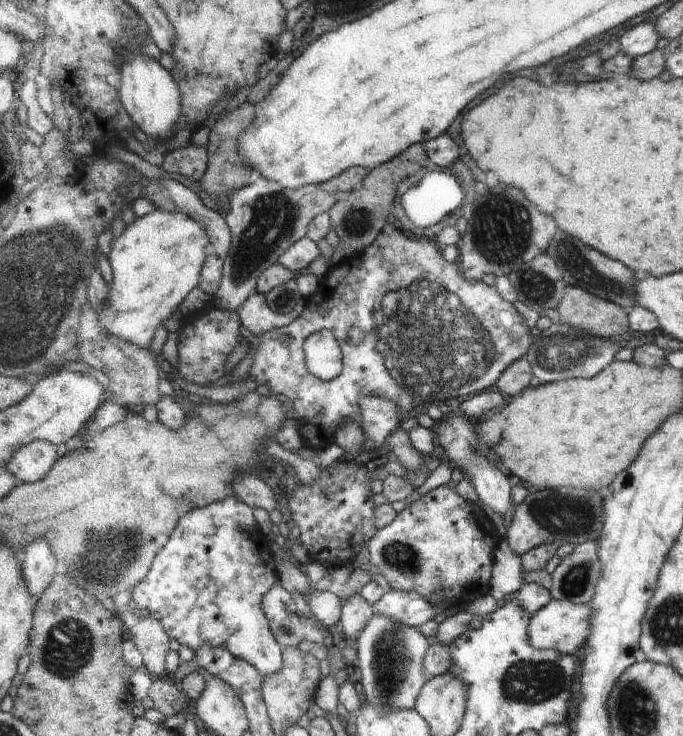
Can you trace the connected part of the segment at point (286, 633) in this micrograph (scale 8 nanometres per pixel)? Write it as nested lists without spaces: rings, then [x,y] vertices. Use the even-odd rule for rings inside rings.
[[[276,584],[264,596],[262,604],[272,637],[282,649],[328,642],[327,635],[316,628],[314,620],[298,610],[291,594],[281,584]]]

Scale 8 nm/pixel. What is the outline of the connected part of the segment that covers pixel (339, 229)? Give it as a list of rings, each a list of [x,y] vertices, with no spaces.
[[[420,143],[411,144],[402,154],[395,156],[394,159],[388,160],[387,163],[380,164],[372,170],[368,170],[361,188],[350,191],[346,198],[339,199],[328,211],[330,227],[340,239],[341,245],[333,248],[331,260],[333,264],[338,263],[345,258],[347,251],[360,253],[366,248],[371,247],[376,239],[379,238],[380,232],[383,232],[384,222],[390,214],[390,206],[398,188],[398,182],[404,178],[416,174],[418,168],[422,168],[426,162],[426,154],[422,150]]]

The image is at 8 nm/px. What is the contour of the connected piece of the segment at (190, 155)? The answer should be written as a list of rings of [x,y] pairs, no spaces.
[[[189,144],[186,148],[170,152],[165,157],[162,170],[178,173],[197,182],[206,173],[207,165],[208,154],[206,146],[201,145],[200,147],[196,147]]]

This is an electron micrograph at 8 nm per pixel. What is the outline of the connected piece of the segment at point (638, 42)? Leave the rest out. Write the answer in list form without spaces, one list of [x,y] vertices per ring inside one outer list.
[[[641,22],[619,37],[618,53],[639,57],[654,51],[658,40],[660,32],[656,32],[656,26],[652,22]]]

